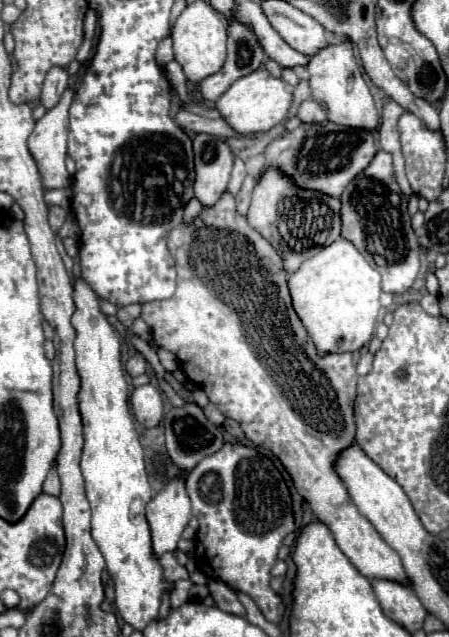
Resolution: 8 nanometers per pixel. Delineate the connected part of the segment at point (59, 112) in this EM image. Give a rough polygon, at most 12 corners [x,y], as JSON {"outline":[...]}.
{"outline":[[67,88],[57,106],[37,120],[29,150],[45,190],[71,184],[65,170]]}

